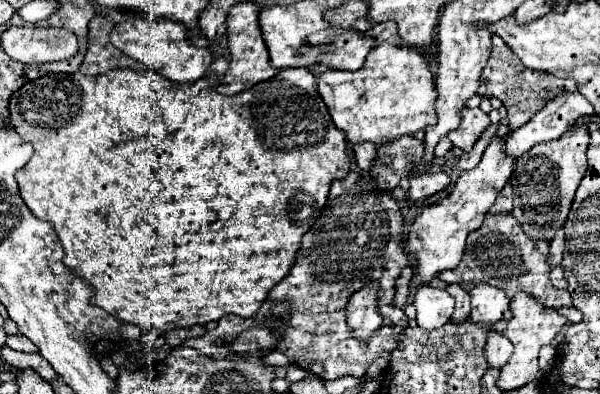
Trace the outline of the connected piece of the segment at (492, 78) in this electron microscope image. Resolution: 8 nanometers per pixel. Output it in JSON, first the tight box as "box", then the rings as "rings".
{"box":[479,34,575,130],"rings":[[[493,34],[493,48],[491,48],[491,58],[487,66],[483,68],[481,80],[479,80],[479,96],[487,98],[499,98],[503,106],[507,108],[509,114],[509,128],[515,130],[523,126],[531,116],[535,116],[543,104],[553,100],[553,96],[559,96],[561,92],[575,92],[575,80],[573,78],[557,78],[549,72],[543,70],[529,70],[525,68],[517,56],[511,52],[511,48],[497,36]]]}

